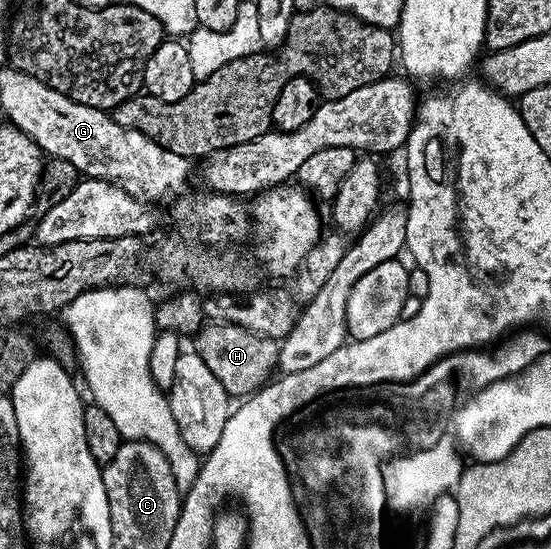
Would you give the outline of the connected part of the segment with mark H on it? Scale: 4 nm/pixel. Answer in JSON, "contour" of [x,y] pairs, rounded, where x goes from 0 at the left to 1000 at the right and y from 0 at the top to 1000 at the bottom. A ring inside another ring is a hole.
{"contour":[[[387,587],[367,594],[348,623],[348,636],[361,648],[361,656],[368,656],[376,670],[383,670],[390,692],[397,692],[408,712],[430,729],[443,729],[452,719],[465,718],[497,687],[503,674],[505,625],[494,616],[448,605],[448,597],[416,594],[410,587]]]}

